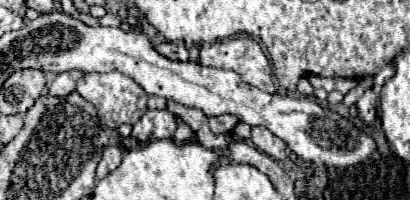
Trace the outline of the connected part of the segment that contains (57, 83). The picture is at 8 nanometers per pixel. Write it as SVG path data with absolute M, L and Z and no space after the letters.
M73 71L59 73L57 79L53 81L53 85L49 87L49 95L53 95L53 97L67 97L69 93L75 91L75 85L77 85L77 81L81 77L83 77L83 73L73 73Z

